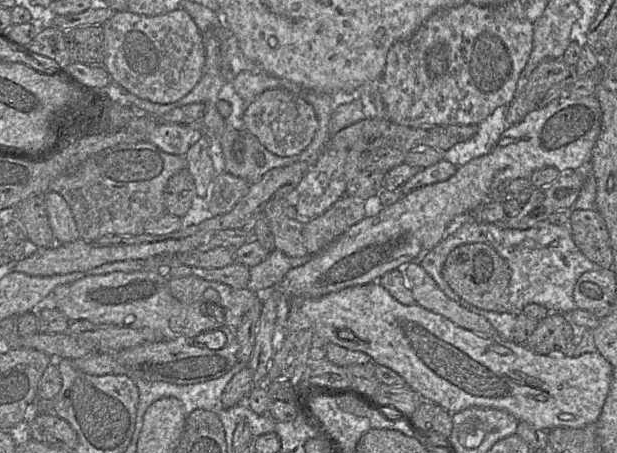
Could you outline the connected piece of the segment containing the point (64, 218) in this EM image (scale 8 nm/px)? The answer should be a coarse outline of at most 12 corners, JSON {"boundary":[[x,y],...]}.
{"boundary":[[63,196],[44,198],[56,243],[80,238]]}

